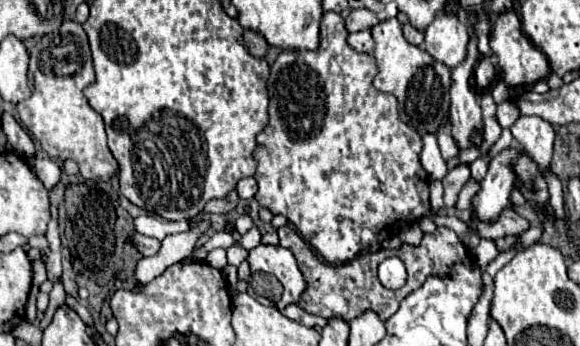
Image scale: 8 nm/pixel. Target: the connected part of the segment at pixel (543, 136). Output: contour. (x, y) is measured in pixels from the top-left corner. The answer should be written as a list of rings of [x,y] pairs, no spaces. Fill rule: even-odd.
[[[519,116],[517,122],[511,126],[513,138],[533,156],[533,160],[547,170],[553,154],[553,140],[555,130],[549,122],[537,116]]]

